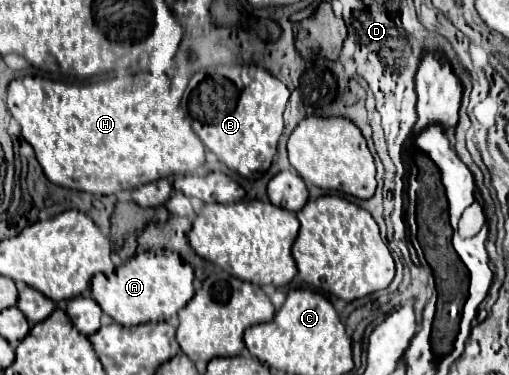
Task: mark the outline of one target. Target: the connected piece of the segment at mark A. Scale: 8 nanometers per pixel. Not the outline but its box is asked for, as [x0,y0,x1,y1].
[90,248,194,326]

